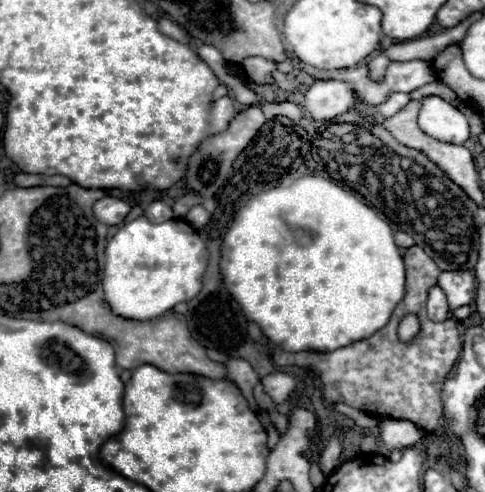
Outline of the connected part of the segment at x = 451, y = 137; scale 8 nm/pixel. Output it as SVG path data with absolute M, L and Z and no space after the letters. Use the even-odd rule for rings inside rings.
M427 96L421 104L419 128L423 128L427 136L447 144L463 144L469 138L467 118L453 104L439 96Z

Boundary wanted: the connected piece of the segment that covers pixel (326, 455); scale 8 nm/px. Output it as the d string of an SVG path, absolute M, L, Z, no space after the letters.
M333 436L329 440L329 448L325 448L325 452L321 452L321 470L325 476L329 476L337 466L339 466L339 456L341 456L341 440L337 436Z

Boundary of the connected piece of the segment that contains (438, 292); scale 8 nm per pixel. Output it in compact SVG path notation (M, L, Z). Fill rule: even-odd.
M433 286L429 292L429 300L427 300L427 316L433 322L441 322L441 320L447 320L449 314L451 314L451 310L449 310L443 290L439 286Z

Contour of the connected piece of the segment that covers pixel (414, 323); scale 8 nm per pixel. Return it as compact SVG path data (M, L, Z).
M415 314L405 316L405 318L401 320L401 324L399 324L399 338L401 338L403 342L409 342L417 332L419 332L419 318L417 318Z

